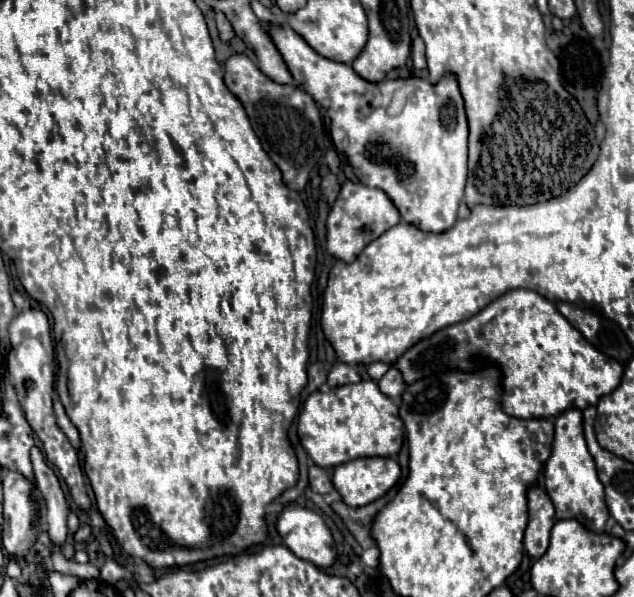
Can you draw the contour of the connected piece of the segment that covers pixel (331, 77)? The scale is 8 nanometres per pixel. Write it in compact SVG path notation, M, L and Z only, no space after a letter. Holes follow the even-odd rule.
M263 23L263 27L271 37L273 45L277 47L277 51L281 53L281 57L285 59L295 83L327 109L327 115L331 119L331 137L335 141L335 137L343 135L345 155L359 181L367 187L377 187L385 191L395 203L395 207L399 209L401 217L407 223L415 225L417 229L429 233L449 231L457 221L457 207L463 199L463 189L467 181L467 133L469 133L463 97L459 93L459 85L455 77L445 75L435 85L419 77L397 79L397 81L387 79L371 89L371 83L355 75L355 71L349 65L331 61L319 55L315 49L311 49L307 41L299 33L295 33L287 23ZM397 91L401 91L405 99L399 101L395 109L393 95Z

